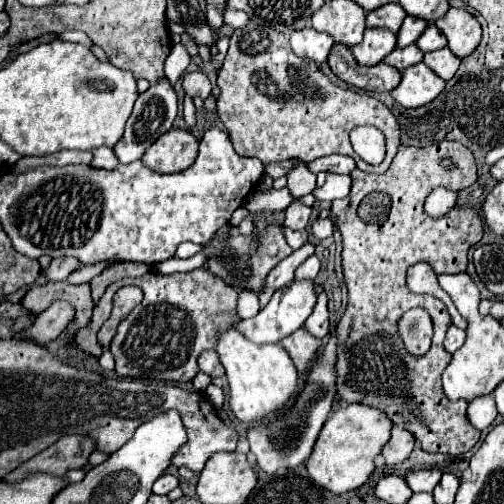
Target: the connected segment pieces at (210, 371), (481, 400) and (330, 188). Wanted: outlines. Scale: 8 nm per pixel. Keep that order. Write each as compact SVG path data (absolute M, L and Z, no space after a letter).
M204 351L204 353L198 357L198 365L200 365L200 371L204 371L206 375L210 375L212 379L224 375L224 367L222 367L216 351Z
M484 395L484 397L476 397L474 401L470 401L468 405L468 421L476 427L476 429L486 429L492 425L492 421L496 419L498 411L494 405L494 397L492 395Z
M334 175L334 181L324 183L322 187L316 187L312 195L316 201L334 201L334 199L344 199L350 193L350 175Z

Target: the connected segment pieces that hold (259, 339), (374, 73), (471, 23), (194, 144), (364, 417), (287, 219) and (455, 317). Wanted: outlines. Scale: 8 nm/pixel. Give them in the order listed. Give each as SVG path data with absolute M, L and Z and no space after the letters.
M296 281L296 283L290 283L288 287L278 289L272 295L272 301L256 317L240 319L234 327L240 329L244 333L244 337L248 337L248 341L252 341L256 345L268 345L268 343L274 345L304 325L304 321L308 319L308 315L314 309L314 303L316 303L314 283L312 281Z
M338 43L332 45L328 65L338 79L362 91L392 91L402 81L402 75L396 67L390 67L386 63L378 63L374 67L362 67L356 63L350 49Z
M450 7L446 15L436 21L436 25L446 35L448 49L460 59L472 55L480 45L482 39L480 23L476 21L474 15L470 15L464 9Z
M170 129L152 143L142 163L158 173L180 173L188 169L198 155L198 141L188 129Z
M348 405L334 411L334 415L324 423L320 437L316 439L314 451L306 461L308 475L324 489L332 493L346 493L358 489L374 471L374 457L390 439L392 421L384 411L368 405Z
M292 203L286 211L284 211L284 217L282 217L282 225L284 227L290 227L290 229L304 229L306 223L310 219L310 207L302 205L302 203Z
M420 261L420 263L416 263L416 265L412 265L408 269L406 285L408 285L408 289L412 289L412 293L430 293L430 295L438 297L440 301L444 301L444 305L448 307L448 311L452 315L452 323L456 327L460 327L460 329L466 329L466 321L460 317L460 313L454 307L454 303L448 297L448 293L440 289L440 285L436 281L436 273L434 273L434 269L426 261Z

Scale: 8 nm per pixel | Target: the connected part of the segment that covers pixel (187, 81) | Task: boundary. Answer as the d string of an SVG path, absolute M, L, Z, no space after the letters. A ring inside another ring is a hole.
M194 71L194 73L184 75L184 91L186 91L186 95L206 99L210 95L210 89L212 89L210 79L204 73Z

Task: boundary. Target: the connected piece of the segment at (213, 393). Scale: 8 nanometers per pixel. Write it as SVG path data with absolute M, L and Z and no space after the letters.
M214 383L208 385L208 389L206 389L206 397L210 399L210 403L212 403L216 409L220 409L220 407L224 405L224 393L222 393L222 389L216 387Z

